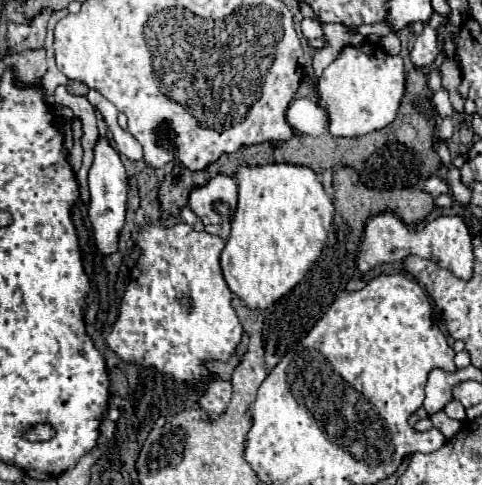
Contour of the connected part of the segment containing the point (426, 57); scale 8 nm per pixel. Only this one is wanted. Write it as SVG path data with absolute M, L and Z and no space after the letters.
M428 23L424 25L422 33L416 37L414 41L414 47L410 51L410 59L416 67L428 67L432 63L436 63L438 55L442 53L440 45L438 45L438 39L436 39L436 29L432 29Z

